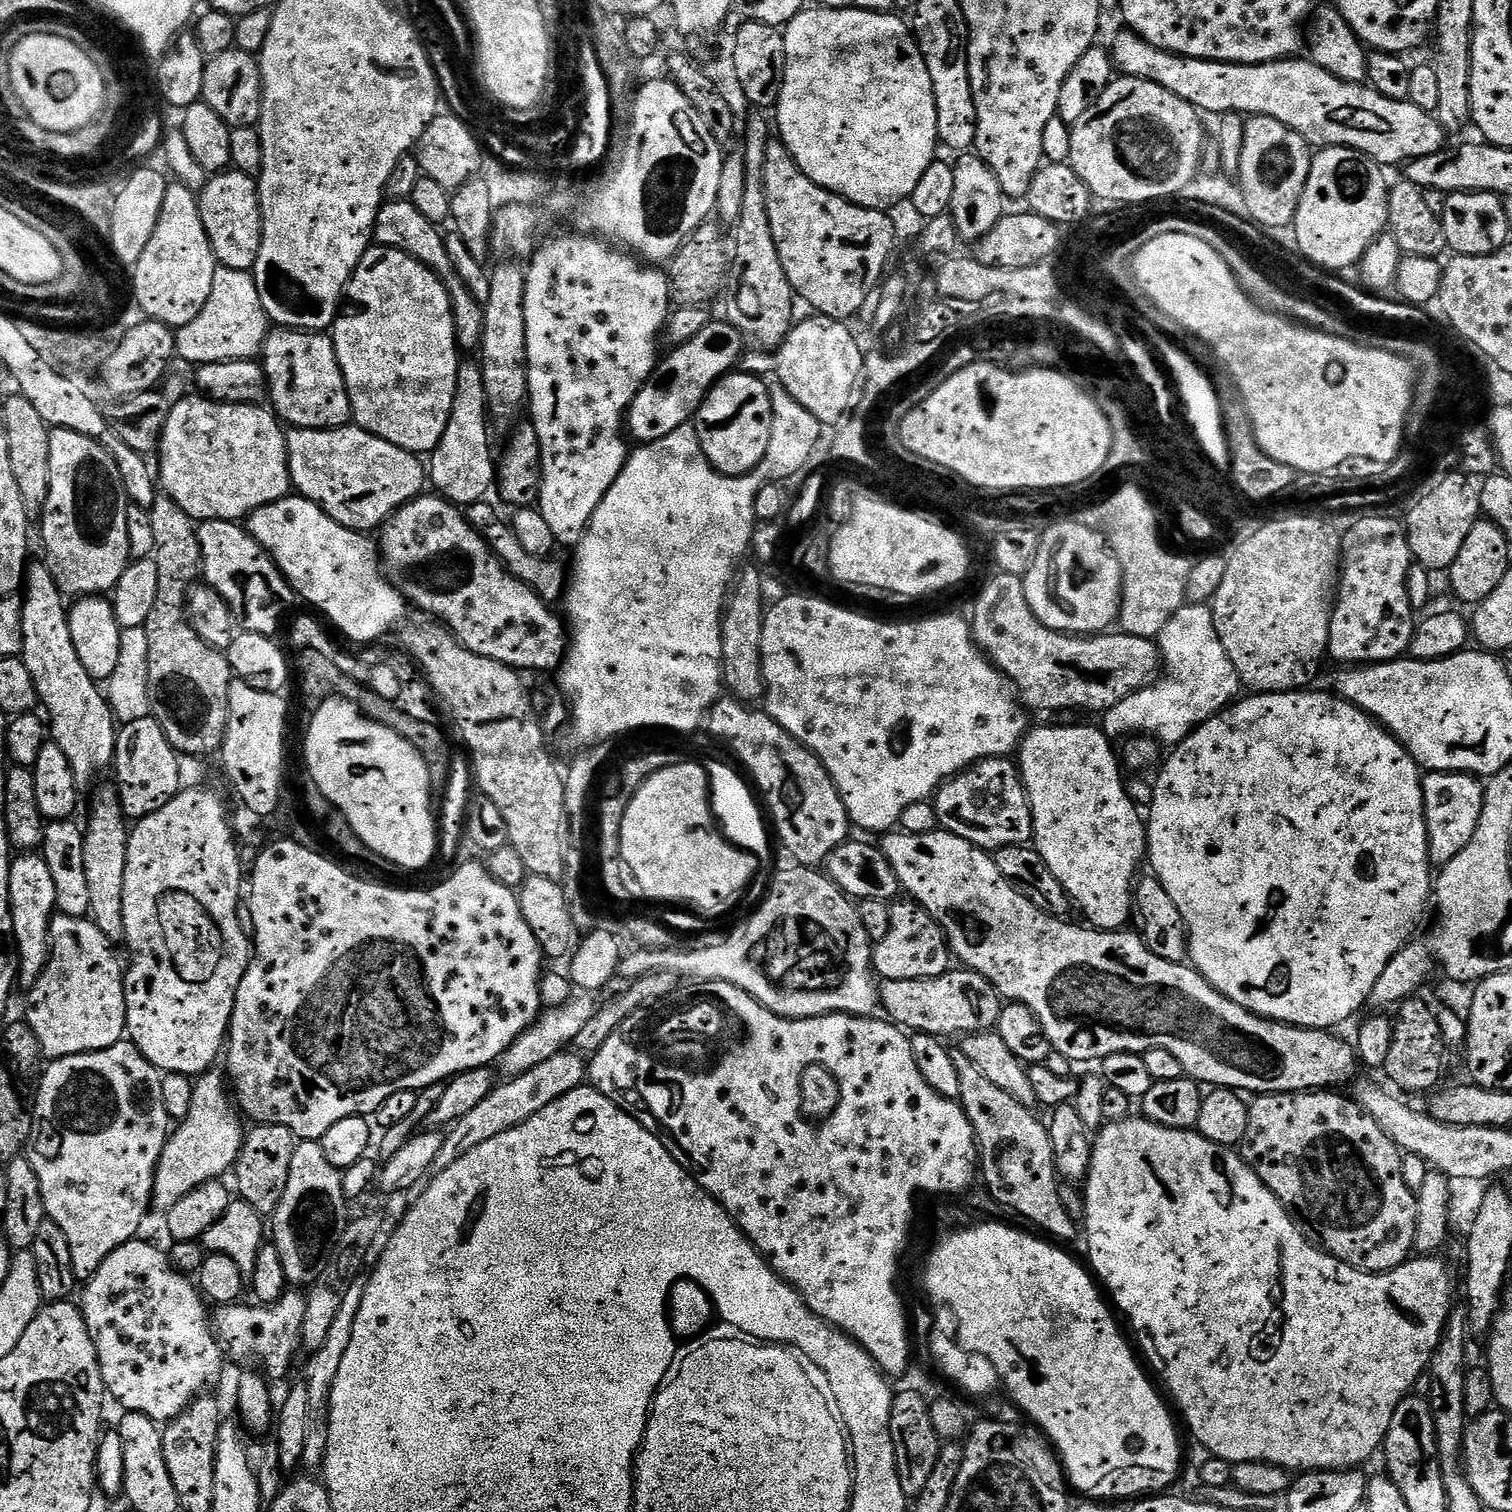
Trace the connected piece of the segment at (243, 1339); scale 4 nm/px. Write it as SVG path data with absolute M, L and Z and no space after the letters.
M288 1290L273 1304L257 1306L255 1303L244 1303L226 1304L215 1309L216 1338L231 1363L233 1360L236 1364L255 1366L269 1381L277 1382L291 1370L296 1360L296 1351L301 1351L308 1297L303 1291Z

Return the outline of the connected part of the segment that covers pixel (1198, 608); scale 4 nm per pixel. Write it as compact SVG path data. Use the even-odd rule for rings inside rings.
M1185 603L1184 607L1178 610L1178 614L1174 614L1174 618L1166 622L1166 626L1159 634L1158 643L1162 657L1162 678L1150 687L1134 692L1130 698L1118 702L1118 706L1103 713L1102 730L1113 741L1120 742L1139 734L1151 736L1164 746L1178 745L1190 735L1192 729L1199 724L1205 724L1211 716L1224 711L1241 695L1242 685L1234 670L1234 662L1230 662L1230 654L1226 654L1222 646L1218 630L1214 630L1212 609L1208 604Z

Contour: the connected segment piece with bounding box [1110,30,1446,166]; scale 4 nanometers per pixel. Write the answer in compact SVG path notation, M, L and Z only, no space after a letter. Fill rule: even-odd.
M1123 30L1110 44L1110 55L1113 65L1123 75L1133 76L1146 82L1154 82L1154 86L1162 86L1162 90L1170 90L1170 94L1178 94L1190 106L1201 113L1239 112L1245 117L1269 116L1282 126L1294 130L1317 149L1353 148L1369 156L1381 166L1397 164L1403 166L1410 160L1417 160L1426 154L1434 154L1445 147L1446 133L1444 127L1436 121L1433 113L1414 106L1411 100L1395 100L1378 94L1367 83L1351 84L1334 78L1326 70L1313 64L1308 58L1277 58L1265 64L1228 64L1225 60L1203 60L1189 56L1176 56L1172 52L1162 50L1158 46L1150 46L1137 32Z

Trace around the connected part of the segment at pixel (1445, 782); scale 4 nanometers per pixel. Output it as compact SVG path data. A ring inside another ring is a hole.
M1428 772L1423 777L1424 785L1424 817L1428 827L1428 859L1433 865L1443 866L1450 858L1458 858L1462 850L1474 838L1474 830L1478 830L1478 818L1482 818L1484 805L1484 784L1467 772Z

